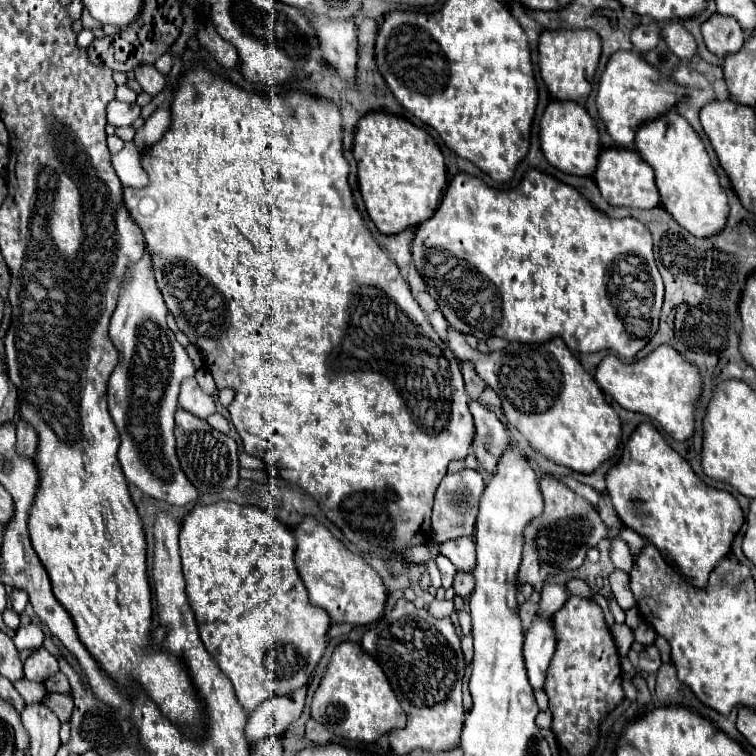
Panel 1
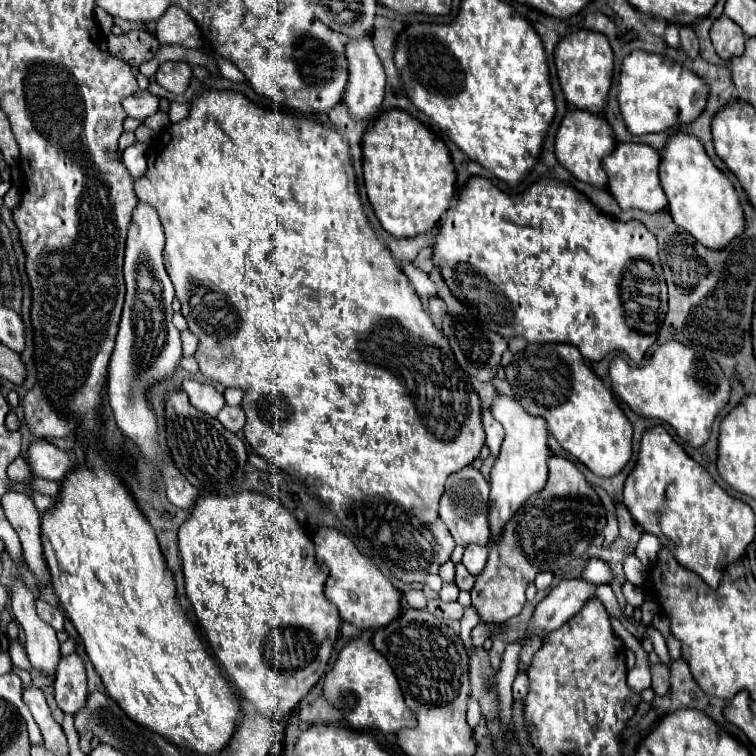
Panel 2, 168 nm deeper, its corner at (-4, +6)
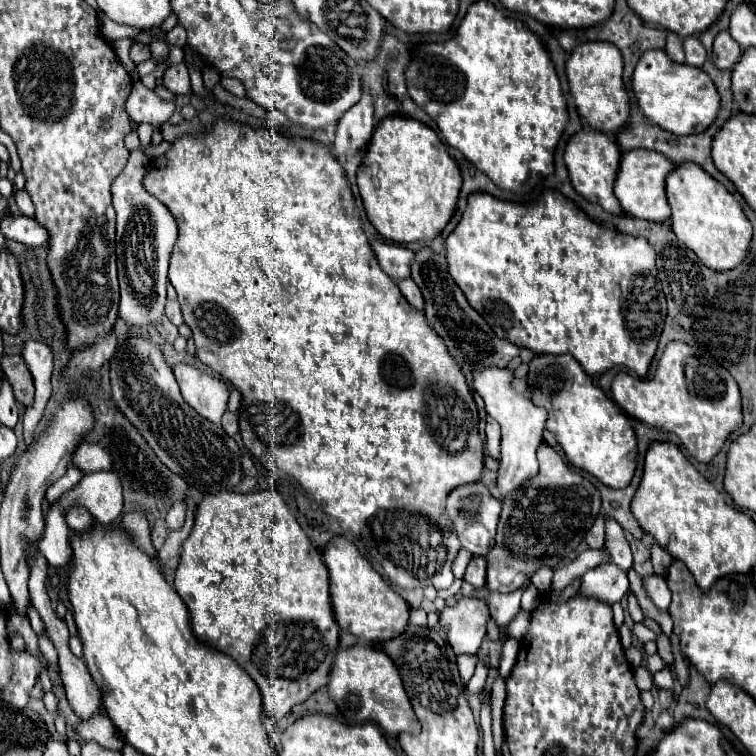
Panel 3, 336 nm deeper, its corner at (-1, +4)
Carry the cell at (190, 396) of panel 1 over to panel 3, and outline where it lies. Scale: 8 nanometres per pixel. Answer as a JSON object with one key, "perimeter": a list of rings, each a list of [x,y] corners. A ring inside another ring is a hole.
{"perimeter":[[[176,363],[172,371],[176,375],[184,401],[204,419],[220,425],[220,419],[226,411],[226,403],[230,397],[226,383],[218,377],[202,373],[198,367],[188,363]]]}

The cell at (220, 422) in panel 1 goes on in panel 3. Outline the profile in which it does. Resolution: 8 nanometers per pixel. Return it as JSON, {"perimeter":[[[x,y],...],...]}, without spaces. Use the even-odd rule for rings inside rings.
{"perimeter":[[[226,411],[226,413],[224,413],[224,419],[222,419],[222,427],[224,427],[224,431],[226,431],[230,437],[234,437],[234,435],[238,433],[238,417],[236,417],[236,413]]]}

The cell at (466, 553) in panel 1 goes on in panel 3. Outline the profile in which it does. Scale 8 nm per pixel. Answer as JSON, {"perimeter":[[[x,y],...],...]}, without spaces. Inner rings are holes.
{"perimeter":[[[472,557],[464,573],[464,581],[474,585],[476,589],[482,589],[486,585],[486,559],[484,557]]]}

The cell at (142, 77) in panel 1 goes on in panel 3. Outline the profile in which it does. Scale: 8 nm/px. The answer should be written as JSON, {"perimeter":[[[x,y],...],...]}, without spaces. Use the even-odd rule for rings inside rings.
{"perimeter":[[[186,63],[168,67],[162,79],[164,79],[164,87],[168,87],[174,95],[190,95],[190,75]]]}

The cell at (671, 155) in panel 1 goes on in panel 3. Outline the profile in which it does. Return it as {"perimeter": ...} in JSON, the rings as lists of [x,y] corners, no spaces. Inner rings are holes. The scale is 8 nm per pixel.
{"perimeter":[[[682,163],[668,175],[666,191],[672,207],[672,231],[698,255],[706,267],[722,273],[738,267],[744,261],[752,241],[752,225],[740,203],[722,183],[712,179],[696,163]]]}

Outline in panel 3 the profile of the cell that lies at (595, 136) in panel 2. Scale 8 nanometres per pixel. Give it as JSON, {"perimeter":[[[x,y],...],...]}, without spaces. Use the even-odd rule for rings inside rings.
{"perimeter":[[[584,127],[582,131],[578,131],[566,145],[566,153],[564,153],[564,161],[570,173],[570,181],[574,185],[574,189],[588,199],[590,203],[598,203],[606,213],[612,215],[622,215],[624,211],[620,211],[620,203],[616,203],[616,197],[612,195],[612,181],[616,179],[616,169],[620,167],[620,149],[616,145],[616,141],[608,139],[608,135],[600,133],[600,131],[592,131],[590,127]]]}

